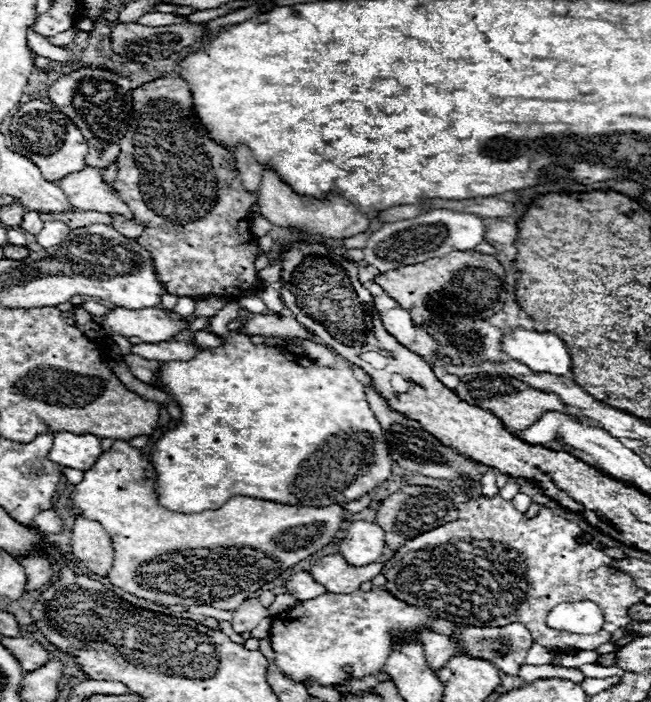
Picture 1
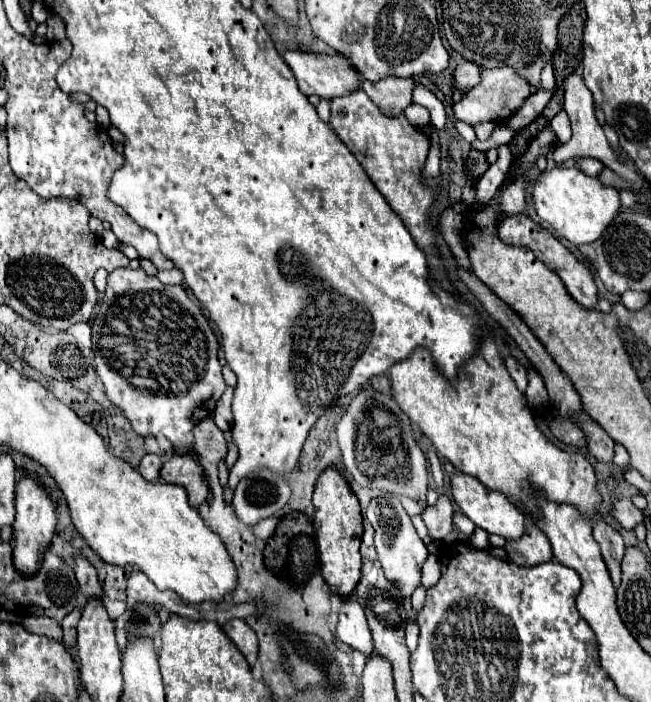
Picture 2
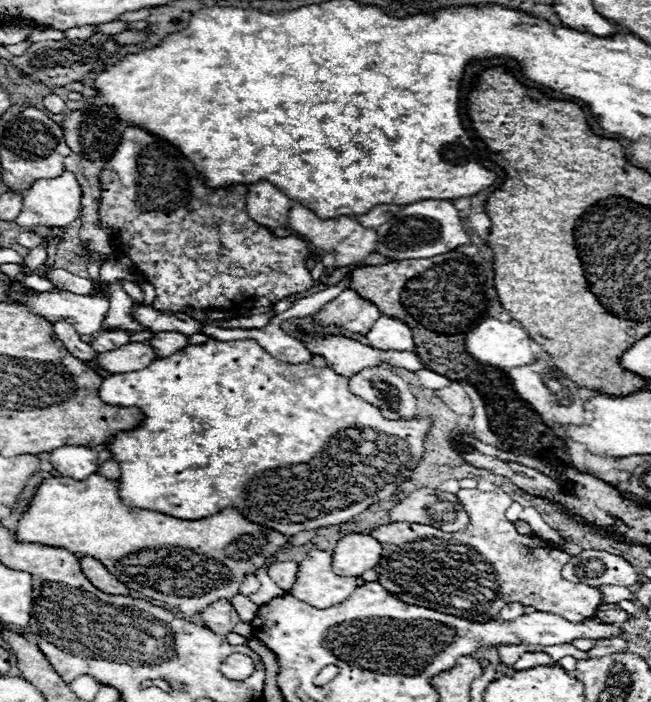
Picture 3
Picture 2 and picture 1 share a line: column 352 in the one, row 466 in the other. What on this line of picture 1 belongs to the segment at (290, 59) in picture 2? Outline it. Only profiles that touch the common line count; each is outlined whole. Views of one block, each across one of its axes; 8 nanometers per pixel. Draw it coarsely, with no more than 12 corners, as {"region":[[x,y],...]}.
{"region":[[56,432],[50,458],[90,468],[102,454],[94,434]]}

